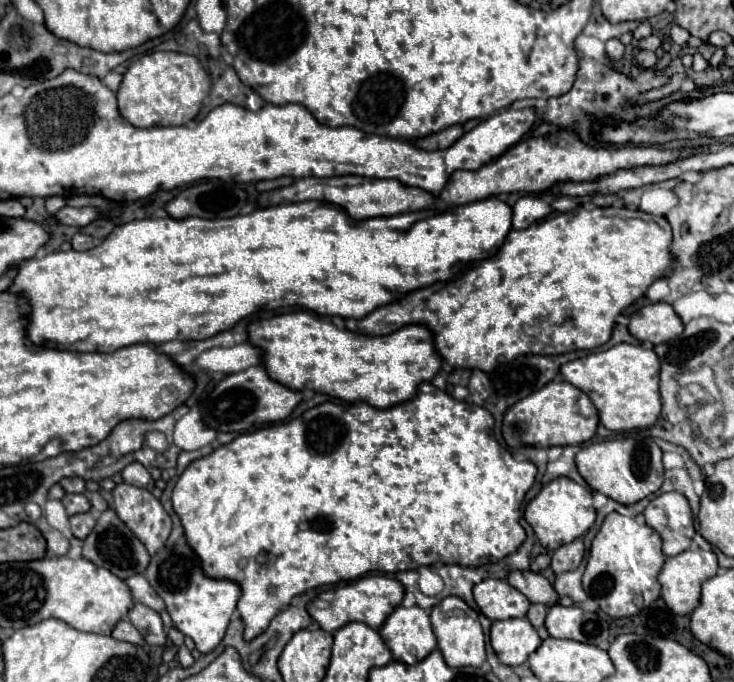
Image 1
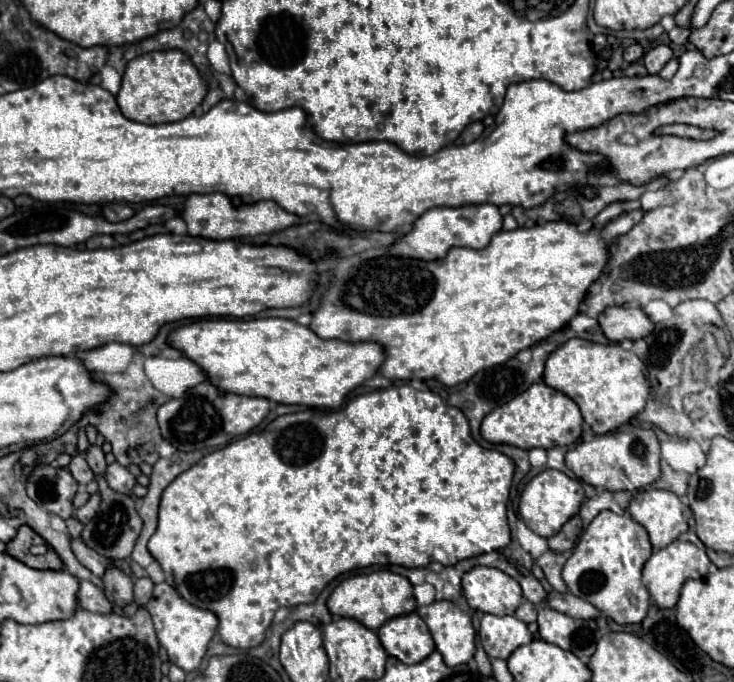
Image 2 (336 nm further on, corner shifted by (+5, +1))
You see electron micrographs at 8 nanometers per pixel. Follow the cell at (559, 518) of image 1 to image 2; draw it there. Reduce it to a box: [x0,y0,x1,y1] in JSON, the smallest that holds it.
[520,469,584,537]

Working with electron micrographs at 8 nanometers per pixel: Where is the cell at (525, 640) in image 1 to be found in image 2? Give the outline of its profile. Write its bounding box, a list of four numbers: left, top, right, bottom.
[480,615,532,659]

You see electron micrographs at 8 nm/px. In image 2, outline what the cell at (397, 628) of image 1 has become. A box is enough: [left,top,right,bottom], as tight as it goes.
[378,613,434,663]

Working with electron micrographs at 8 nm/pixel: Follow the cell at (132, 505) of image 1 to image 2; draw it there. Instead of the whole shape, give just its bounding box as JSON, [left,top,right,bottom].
[86,445,108,477]

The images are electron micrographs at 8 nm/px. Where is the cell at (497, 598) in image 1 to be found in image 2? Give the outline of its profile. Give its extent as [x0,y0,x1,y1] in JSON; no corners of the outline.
[462,567,522,615]

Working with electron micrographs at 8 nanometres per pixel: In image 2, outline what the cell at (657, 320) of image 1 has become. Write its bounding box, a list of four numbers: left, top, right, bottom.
[598,307,654,343]

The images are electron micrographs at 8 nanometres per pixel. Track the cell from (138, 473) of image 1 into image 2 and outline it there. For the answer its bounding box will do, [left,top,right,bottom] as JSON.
[106,463,136,495]

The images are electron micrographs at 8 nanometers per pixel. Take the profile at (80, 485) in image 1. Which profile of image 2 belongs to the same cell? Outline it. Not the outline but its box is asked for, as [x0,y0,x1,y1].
[68,455,94,485]

